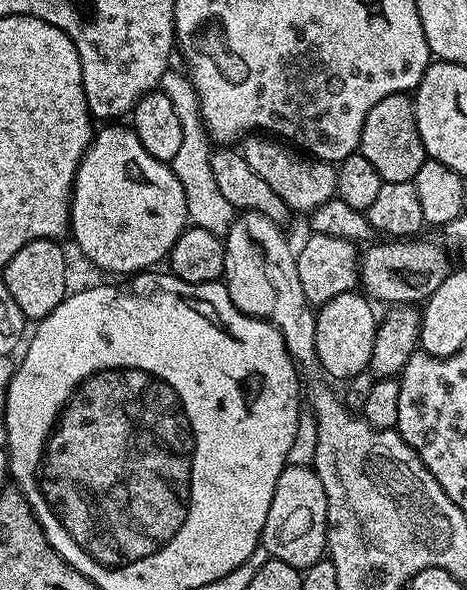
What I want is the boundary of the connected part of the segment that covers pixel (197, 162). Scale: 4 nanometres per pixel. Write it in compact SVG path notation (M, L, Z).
M177 67L166 69L160 86L160 92L168 95L172 107L176 107L176 115L180 115L180 148L168 164L174 170L176 179L180 179L180 187L184 189L184 203L189 224L193 228L212 231L212 235L225 238L236 216L236 210L232 207L232 203L228 203L228 199L224 199L220 187L216 187L216 179L212 179L210 162L212 142L202 123L202 108L198 104L198 93L195 92L189 76L179 69Z

